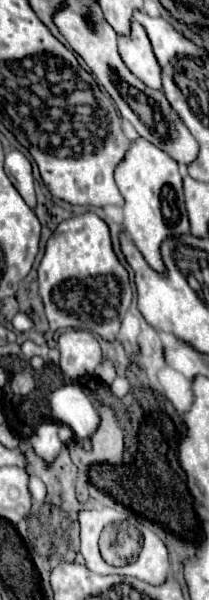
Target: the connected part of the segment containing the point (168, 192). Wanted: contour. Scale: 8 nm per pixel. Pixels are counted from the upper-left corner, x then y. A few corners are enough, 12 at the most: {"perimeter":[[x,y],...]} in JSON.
{"perimeter":[[139,138],[115,170],[125,230],[165,276],[161,242],[189,232],[181,172]]}

